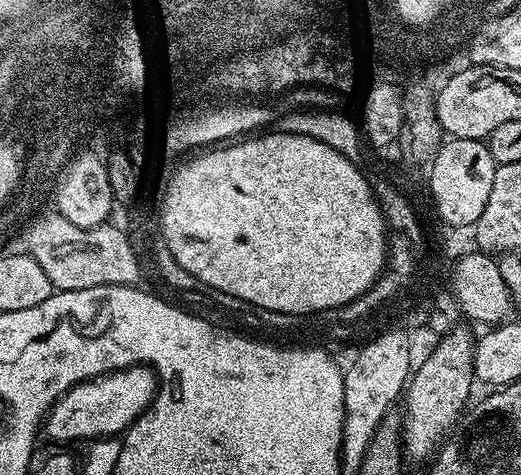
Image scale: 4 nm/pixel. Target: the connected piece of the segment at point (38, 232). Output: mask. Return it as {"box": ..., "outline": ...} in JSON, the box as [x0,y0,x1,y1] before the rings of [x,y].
{"box":[26,214,142,291],"outline":[[[53,214],[53,219],[37,218],[26,235],[27,254],[38,261],[55,290],[77,291],[107,286],[135,286],[142,264],[129,243],[129,234],[112,223],[96,227],[80,227]]]}

